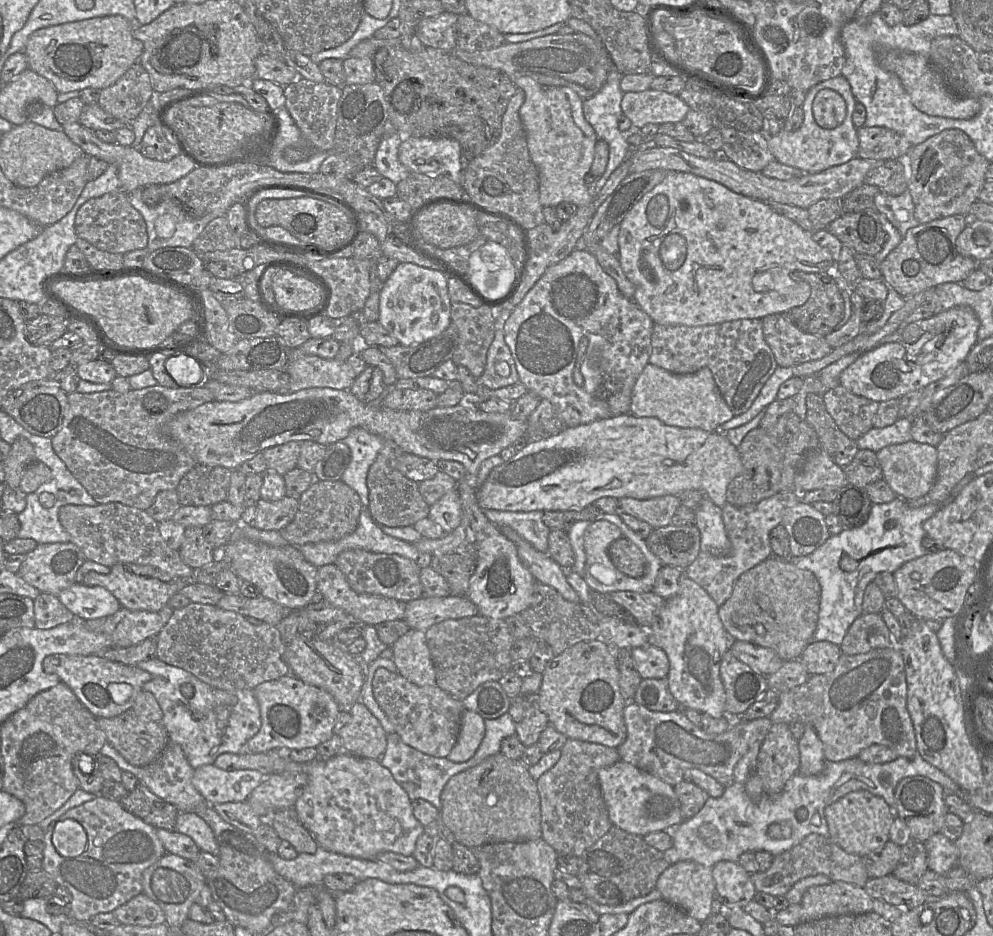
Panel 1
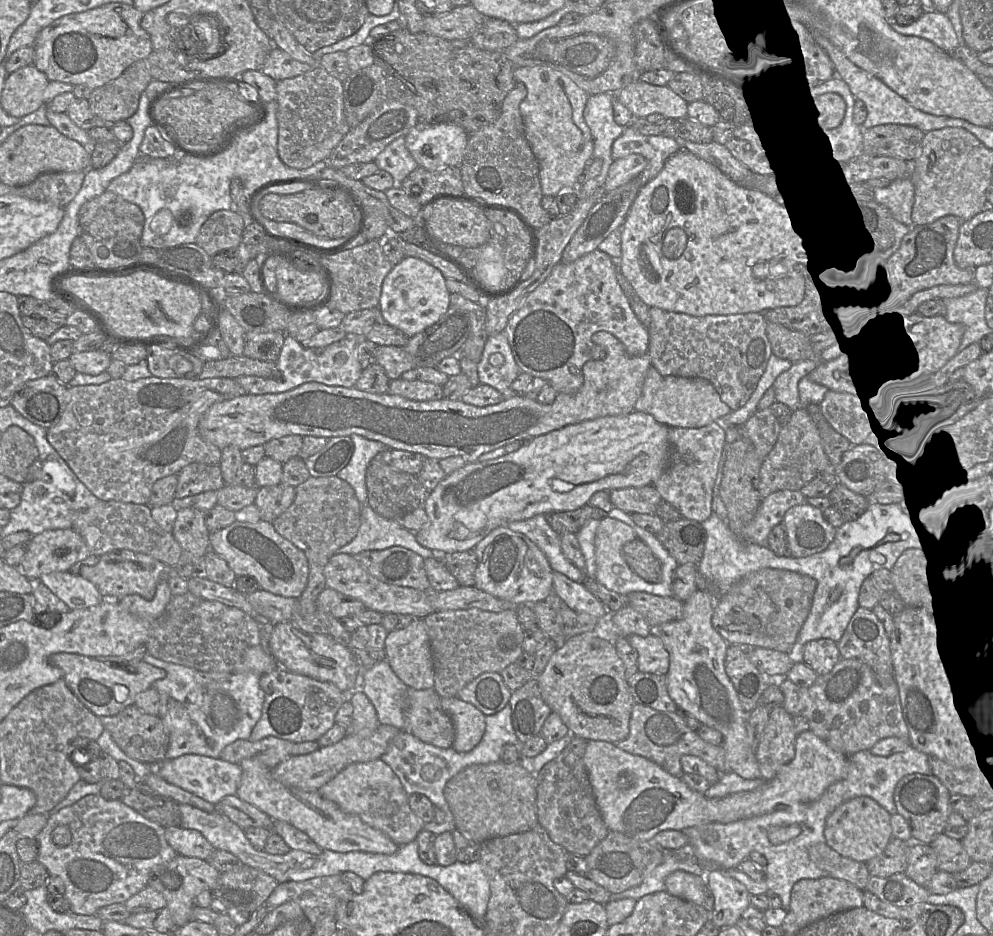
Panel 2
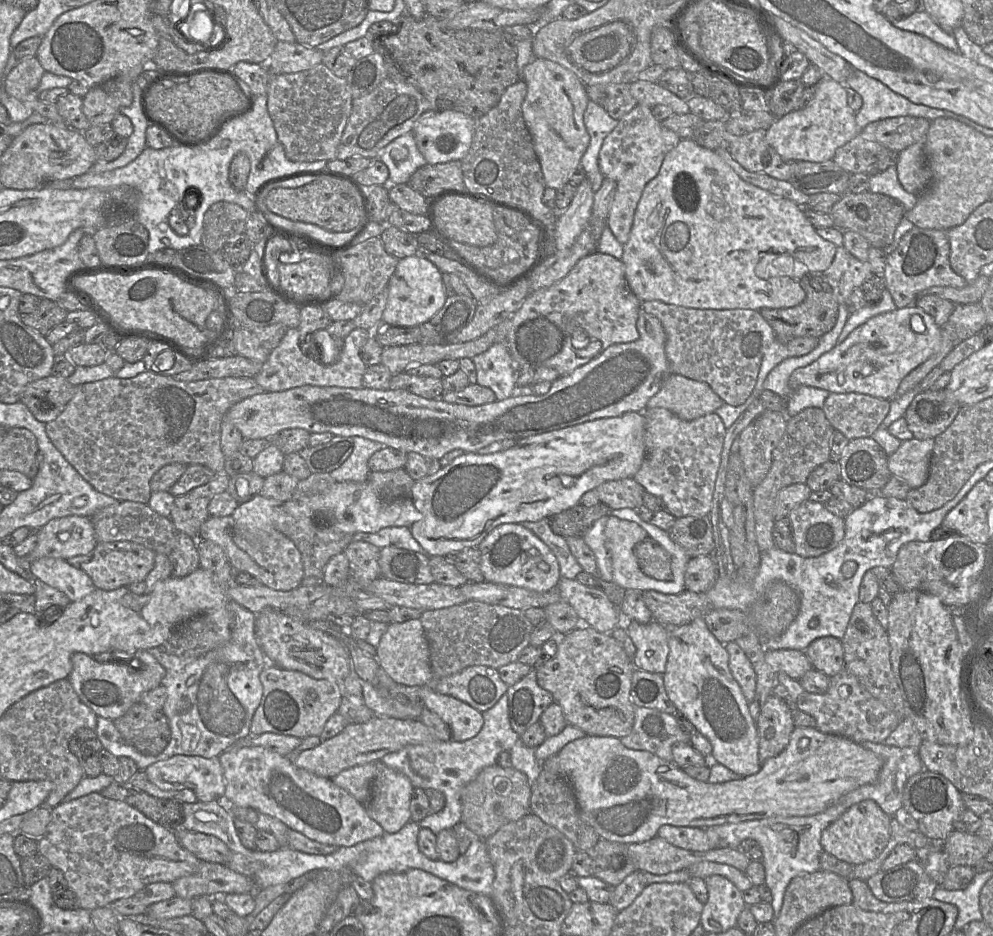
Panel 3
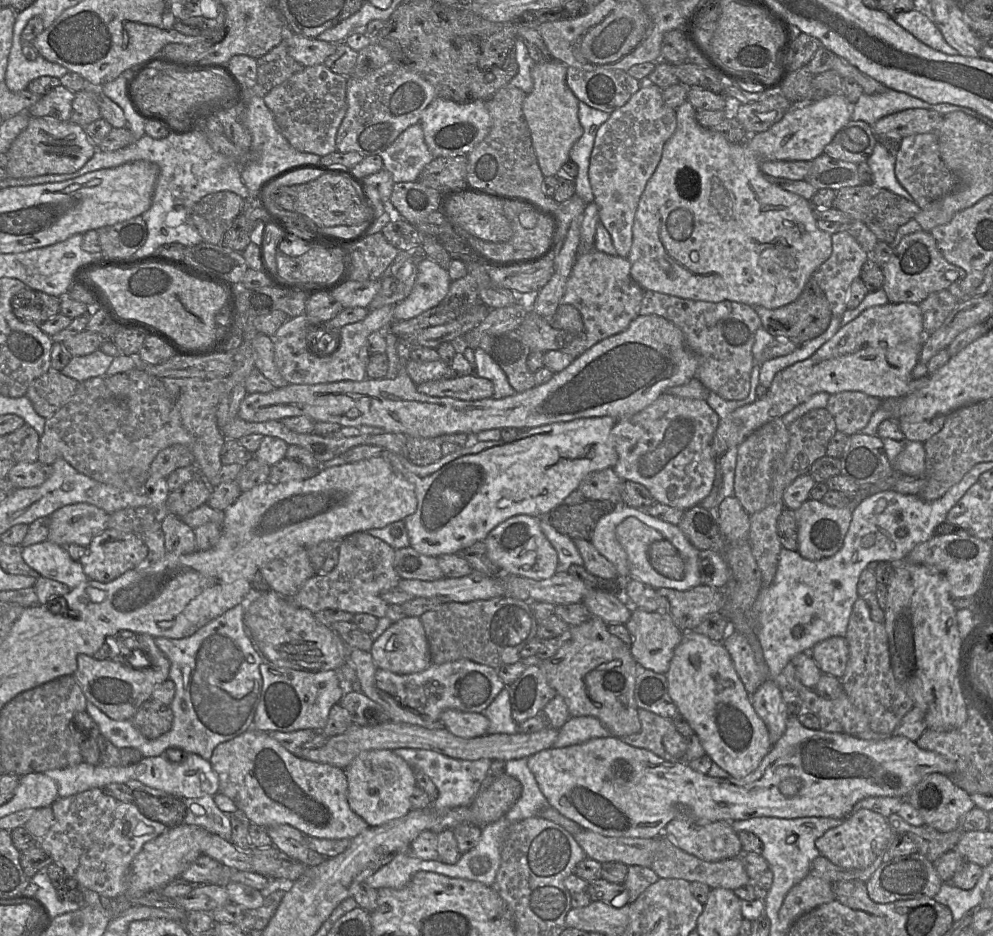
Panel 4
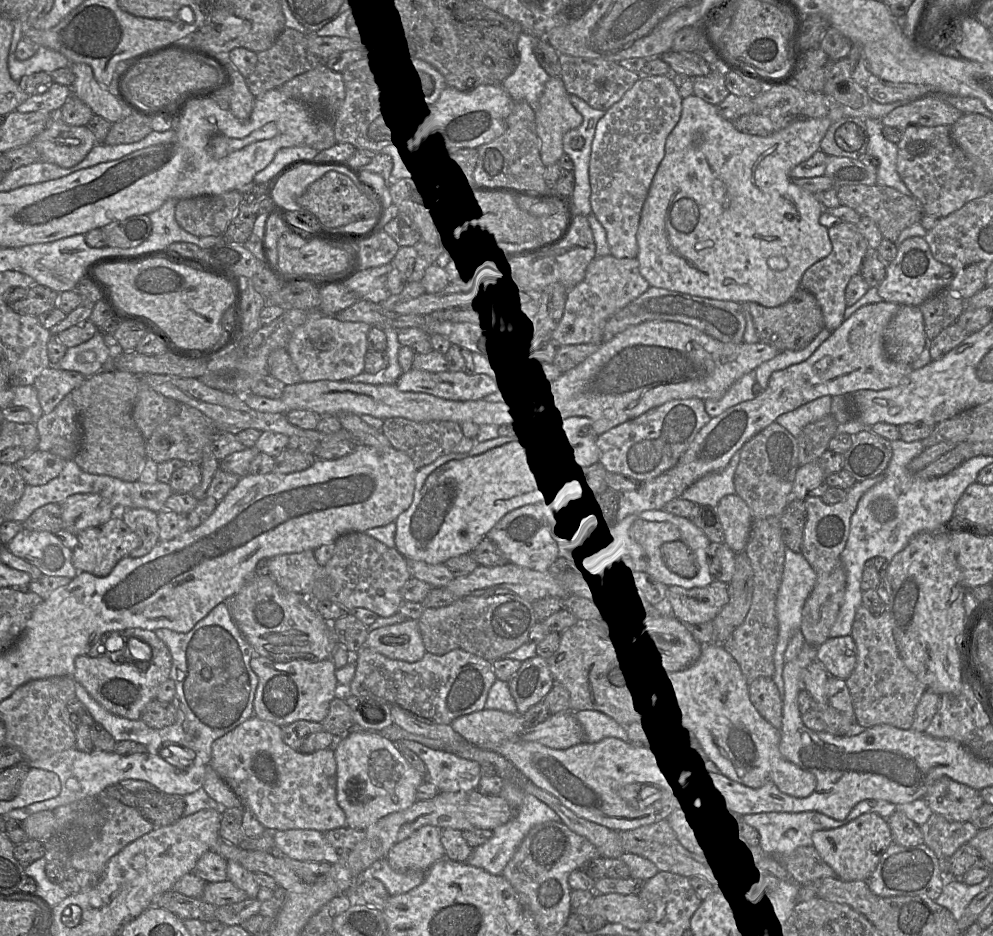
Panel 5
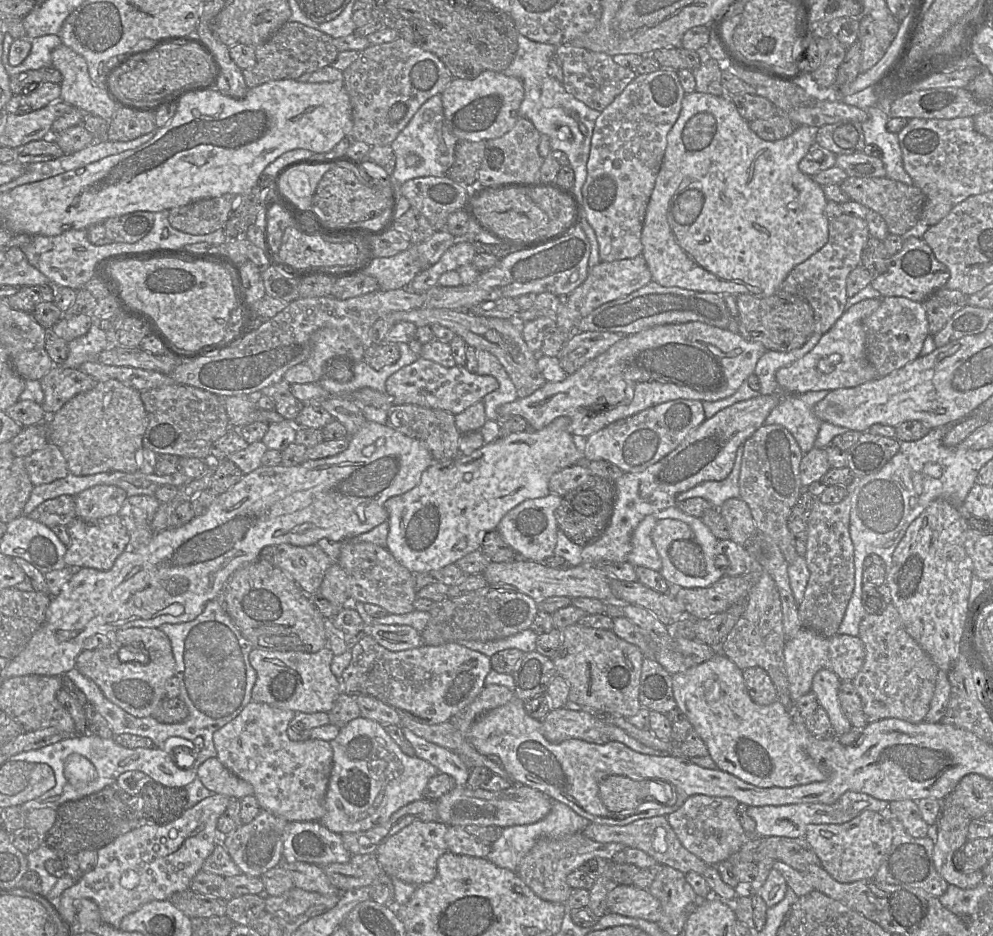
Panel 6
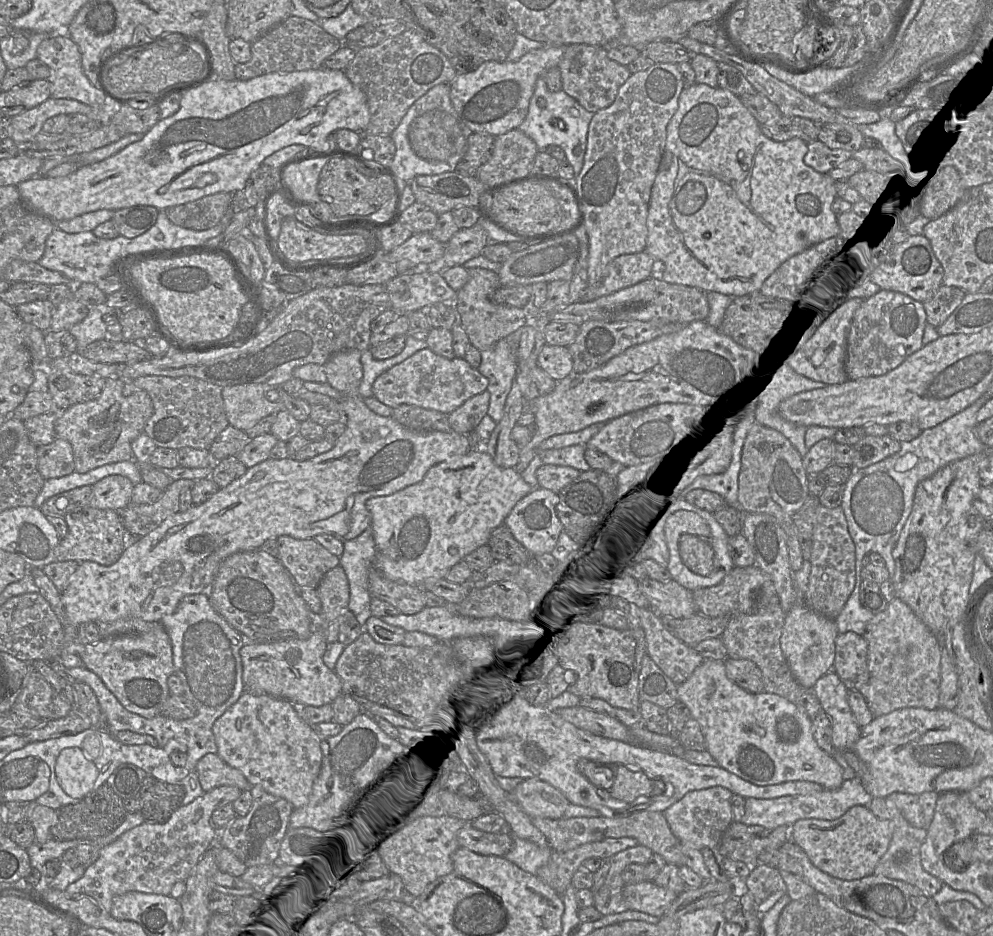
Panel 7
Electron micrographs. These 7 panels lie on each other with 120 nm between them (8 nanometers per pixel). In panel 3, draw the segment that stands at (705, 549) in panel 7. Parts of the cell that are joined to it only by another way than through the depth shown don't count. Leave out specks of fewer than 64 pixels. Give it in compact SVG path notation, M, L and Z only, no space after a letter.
M643 539L634 546L633 553L645 575L660 581L673 579L671 555L656 540Z

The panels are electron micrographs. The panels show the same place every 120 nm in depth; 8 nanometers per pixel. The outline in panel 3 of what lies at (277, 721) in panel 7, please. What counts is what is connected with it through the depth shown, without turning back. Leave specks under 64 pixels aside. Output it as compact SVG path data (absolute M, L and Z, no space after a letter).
M232 746L218 757L223 769L226 804L232 807L253 808L284 823L288 828L302 833L311 840L338 847L350 847L360 842L384 835L379 823L367 813L364 804L359 803L349 792L338 787L330 778L317 776L292 763L282 756L261 746Z

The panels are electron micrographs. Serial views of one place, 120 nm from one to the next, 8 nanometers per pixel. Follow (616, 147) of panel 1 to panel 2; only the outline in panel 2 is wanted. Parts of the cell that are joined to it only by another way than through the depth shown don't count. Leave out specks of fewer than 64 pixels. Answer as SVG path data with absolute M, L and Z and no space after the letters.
M615 93L589 95L584 108L584 119L593 137L593 158L602 161L597 185L603 187L608 170L614 162L612 144L623 133L624 127L614 120L613 101Z

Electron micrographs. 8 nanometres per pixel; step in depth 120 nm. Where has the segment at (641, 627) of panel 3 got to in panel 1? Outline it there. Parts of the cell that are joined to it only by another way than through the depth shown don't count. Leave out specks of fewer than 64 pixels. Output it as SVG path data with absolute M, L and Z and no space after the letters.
M650 642L644 646L635 647L630 650L642 679L667 677L670 663L663 649Z

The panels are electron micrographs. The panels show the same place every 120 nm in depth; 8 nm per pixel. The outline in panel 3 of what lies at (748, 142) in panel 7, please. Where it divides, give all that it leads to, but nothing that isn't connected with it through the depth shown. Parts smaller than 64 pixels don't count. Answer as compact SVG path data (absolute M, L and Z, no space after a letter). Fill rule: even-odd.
M823 77L815 86L812 101L804 109L797 109L776 118L766 131L766 140L783 160L832 160L839 147L861 132L856 124L855 114L848 105L846 86L829 77ZM684 138L666 154L659 173L646 184L634 213L629 239L623 246L621 260L625 266L628 285L640 301L659 300L697 309L761 310L791 308L801 304L805 300L805 291L801 286L802 277L808 272L824 272L828 269L836 250L836 245L817 234L816 228L806 218L804 208L789 199L745 182L714 150L702 147L690 138Z

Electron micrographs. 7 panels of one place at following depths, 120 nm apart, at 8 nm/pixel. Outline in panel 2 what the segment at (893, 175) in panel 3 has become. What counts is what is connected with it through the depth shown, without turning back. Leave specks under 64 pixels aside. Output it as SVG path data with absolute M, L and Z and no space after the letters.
M909 177L891 181L889 185L873 190L872 199L882 204L890 216L911 227L914 226L911 218L915 200L915 188Z

